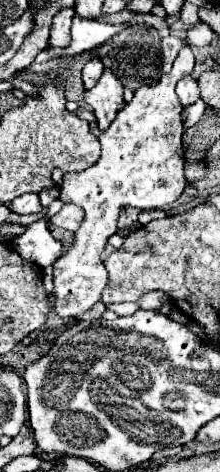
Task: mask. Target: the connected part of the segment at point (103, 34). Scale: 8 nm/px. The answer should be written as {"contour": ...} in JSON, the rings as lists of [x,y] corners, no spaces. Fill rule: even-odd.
{"contour":[[[81,16],[73,18],[73,26],[71,26],[71,44],[65,50],[55,52],[53,48],[47,48],[43,52],[39,52],[39,56],[35,58],[35,62],[45,62],[53,56],[73,56],[91,48],[101,46],[107,38],[119,34],[121,30],[125,30],[127,24],[103,24],[97,20],[83,20]]]}

